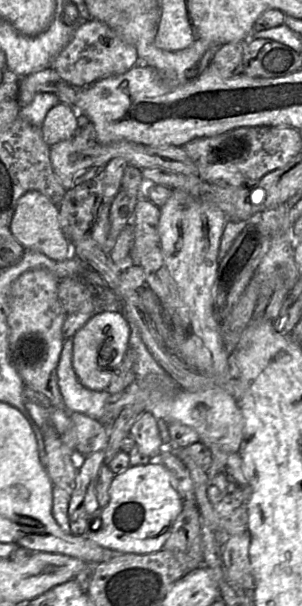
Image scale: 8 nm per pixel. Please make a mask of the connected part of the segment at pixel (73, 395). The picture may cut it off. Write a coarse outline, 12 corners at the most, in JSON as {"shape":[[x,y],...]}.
{"shape":[[73,338],[65,340],[57,376],[64,404],[110,425],[117,397],[85,387],[72,363]]}

